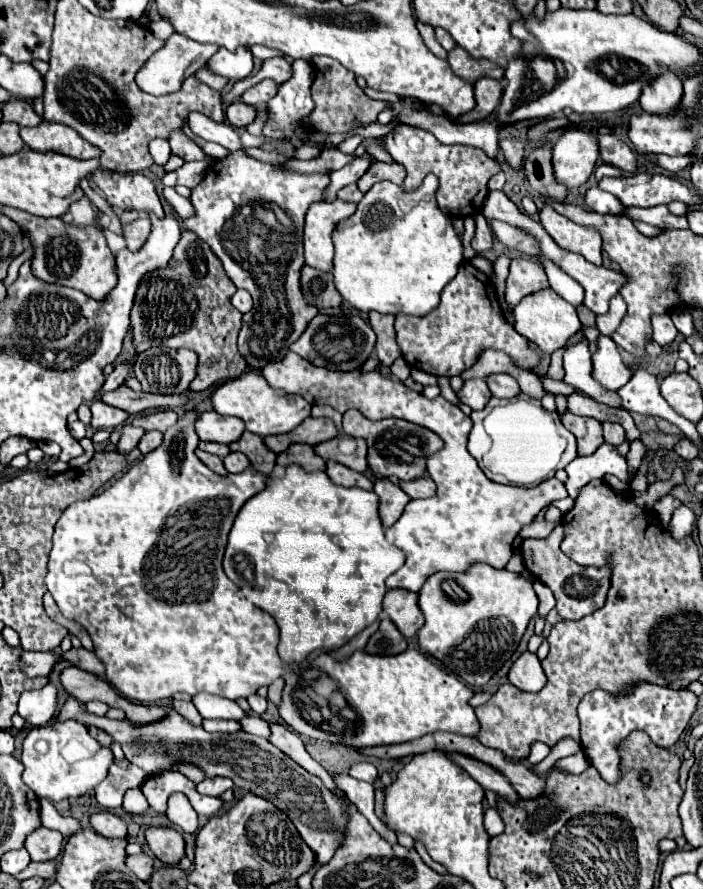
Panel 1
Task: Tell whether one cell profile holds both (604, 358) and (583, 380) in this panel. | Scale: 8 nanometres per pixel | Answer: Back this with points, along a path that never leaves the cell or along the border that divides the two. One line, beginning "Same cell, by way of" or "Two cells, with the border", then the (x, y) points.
Two cells, with the border (591, 356), (593, 364), (592, 378), (594, 378), (594, 380), (596, 380), (598, 384), (601, 384), (604, 388), (606, 388), (606, 390), (616, 391)

